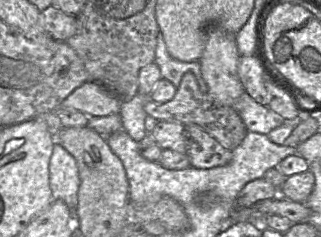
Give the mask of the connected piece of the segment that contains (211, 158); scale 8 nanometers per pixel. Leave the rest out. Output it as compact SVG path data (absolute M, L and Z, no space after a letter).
M196 124L184 125L187 136L187 155L190 165L208 169L228 164L232 151L224 148L216 139Z

